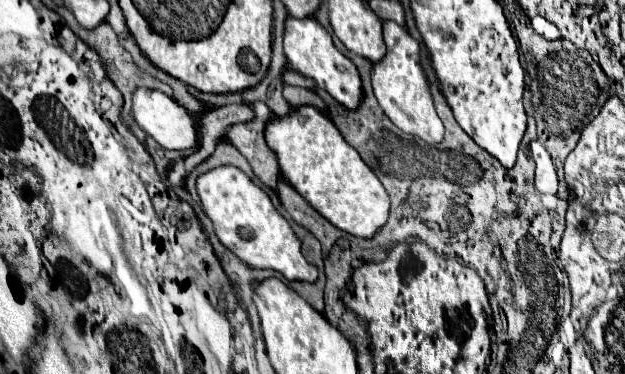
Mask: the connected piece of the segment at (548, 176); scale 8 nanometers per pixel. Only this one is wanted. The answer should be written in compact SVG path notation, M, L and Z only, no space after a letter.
M533 140L529 144L529 148L531 148L531 156L537 164L537 168L535 168L535 188L537 188L537 192L557 194L557 172L555 172L555 166L553 166L553 160L551 160L547 148L537 140Z

